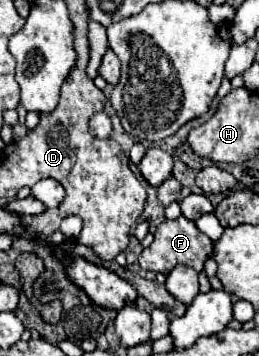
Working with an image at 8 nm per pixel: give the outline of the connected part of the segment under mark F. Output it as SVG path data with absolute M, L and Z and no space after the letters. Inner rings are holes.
M179 216L175 220L165 220L159 224L157 232L155 232L155 240L149 248L145 248L139 254L139 266L143 270L153 270L153 272L161 272L161 274L169 274L177 264L185 264L191 266L193 270L201 272L205 260L209 258L209 254L213 252L213 244L211 238L205 236L193 220Z

